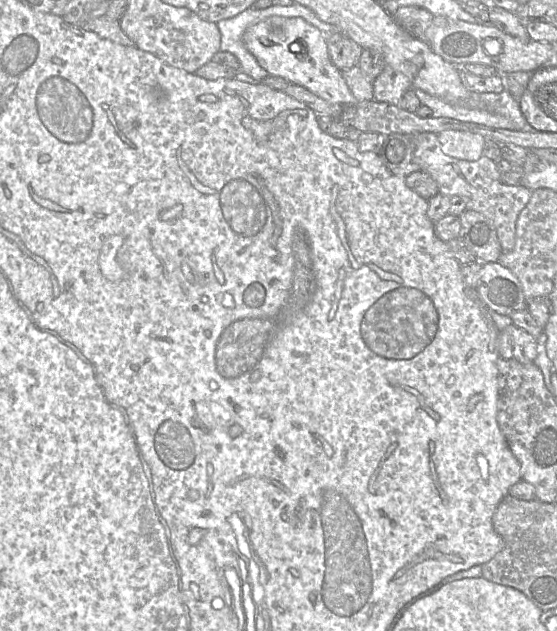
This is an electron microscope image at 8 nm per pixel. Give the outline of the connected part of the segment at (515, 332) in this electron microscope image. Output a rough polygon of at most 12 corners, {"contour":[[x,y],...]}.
{"contour":[[513,323],[499,333],[501,358],[532,364],[539,339]]}

